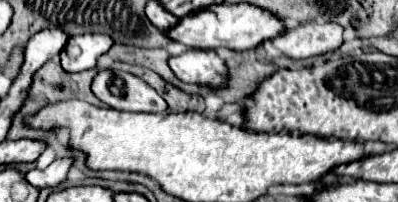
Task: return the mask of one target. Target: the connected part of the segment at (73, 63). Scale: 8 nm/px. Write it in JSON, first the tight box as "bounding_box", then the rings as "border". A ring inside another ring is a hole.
{"bounding_box":[60,34,112,72],"border":[[[82,34],[72,36],[60,54],[62,68],[66,72],[84,72],[96,66],[100,54],[112,48],[112,38],[108,34]]]}

